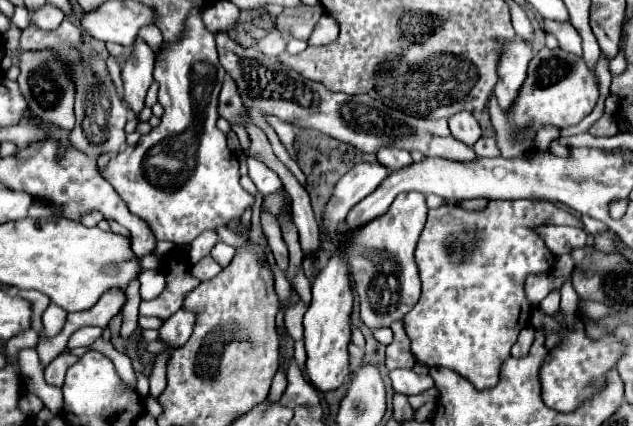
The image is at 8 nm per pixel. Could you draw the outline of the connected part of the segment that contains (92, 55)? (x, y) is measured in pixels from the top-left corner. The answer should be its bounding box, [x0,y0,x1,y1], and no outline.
[20,21,126,157]

